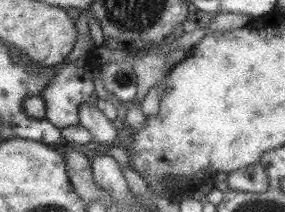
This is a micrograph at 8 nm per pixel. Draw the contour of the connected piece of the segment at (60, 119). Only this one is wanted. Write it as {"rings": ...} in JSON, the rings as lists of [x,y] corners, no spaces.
{"rings":[[[88,52],[78,60],[71,61],[68,64],[54,65],[55,73],[48,80],[46,88],[38,95],[44,102],[43,118],[56,128],[78,125],[77,110],[79,104],[83,102],[95,104],[97,94],[94,91],[92,71],[98,72],[101,66],[96,59],[96,54]]]}

